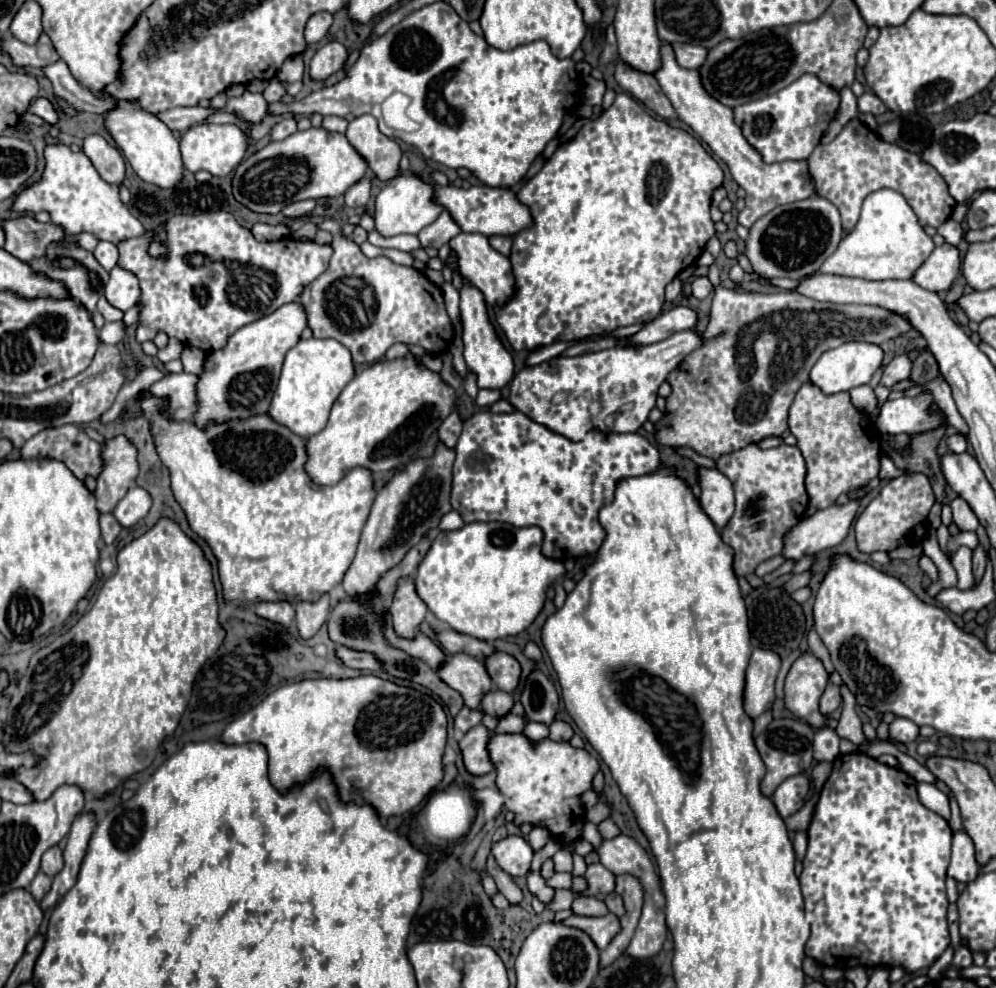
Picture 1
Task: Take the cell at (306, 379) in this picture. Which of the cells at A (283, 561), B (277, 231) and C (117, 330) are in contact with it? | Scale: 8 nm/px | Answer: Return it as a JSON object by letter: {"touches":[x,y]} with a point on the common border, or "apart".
{"A":{"touches":[285,425]},"B":"apart","C":"apart"}

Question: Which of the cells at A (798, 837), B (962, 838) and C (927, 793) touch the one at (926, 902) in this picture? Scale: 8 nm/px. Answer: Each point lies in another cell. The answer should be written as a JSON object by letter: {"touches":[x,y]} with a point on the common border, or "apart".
{"A":{"touches":[806,846]},"B":{"touches":[950,854]},"C":{"touches":[926,806]}}

